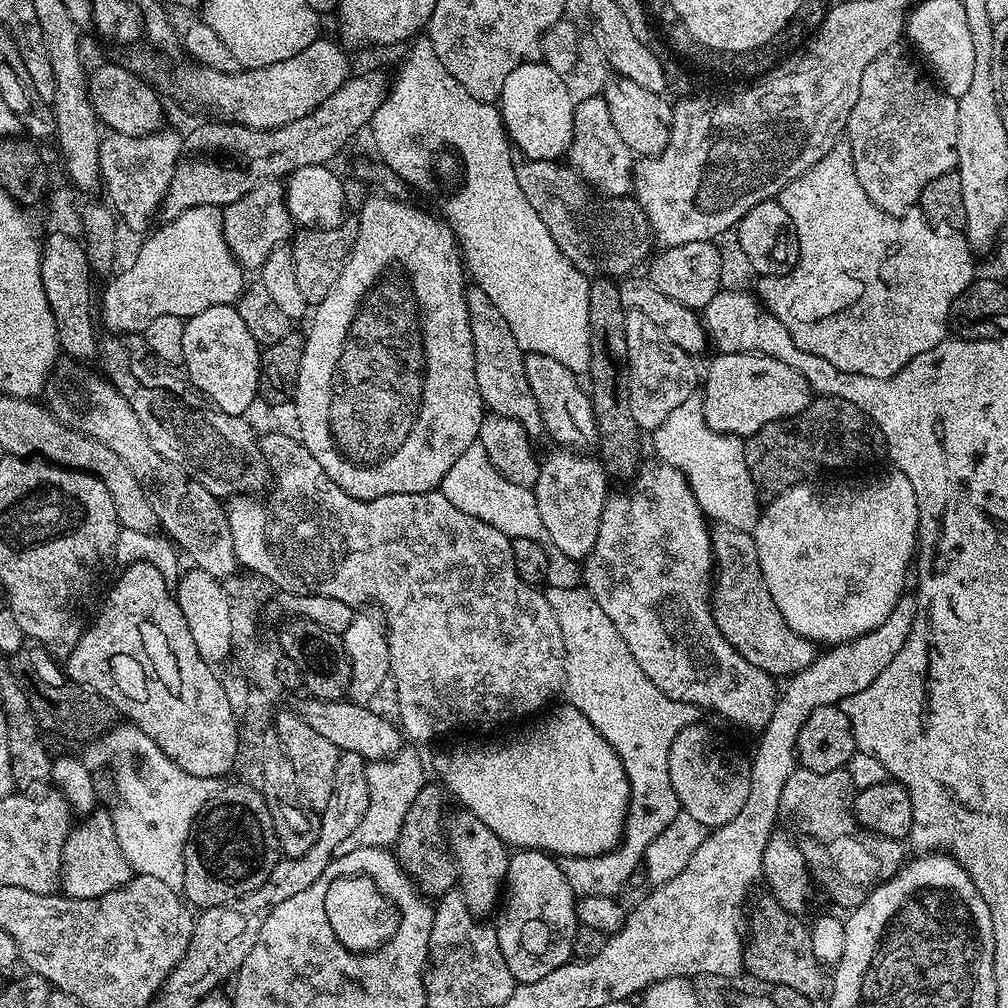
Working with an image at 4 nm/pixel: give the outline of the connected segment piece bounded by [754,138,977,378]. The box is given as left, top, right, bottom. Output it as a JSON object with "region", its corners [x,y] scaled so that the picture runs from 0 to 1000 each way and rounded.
{"region":[[[837,137],[830,139],[822,151],[815,153],[815,157],[812,157],[812,161],[808,161],[808,165],[800,169],[800,173],[792,173],[788,181],[780,184],[772,197],[774,203],[780,208],[780,212],[784,212],[784,220],[788,220],[790,225],[794,255],[788,268],[778,274],[754,274],[748,290],[759,307],[766,310],[768,315],[772,315],[772,319],[780,323],[780,327],[784,327],[792,345],[804,351],[812,351],[812,355],[819,355],[819,359],[823,359],[823,363],[831,363],[833,369],[859,371],[859,375],[883,375],[891,371],[891,367],[895,367],[904,357],[911,355],[911,351],[919,351],[919,347],[931,343],[931,339],[938,337],[942,329],[944,301],[960,287],[969,273],[968,262],[964,259],[965,248],[955,233],[930,228],[912,208],[902,208],[896,214],[884,214],[871,204],[867,204],[859,188],[855,188],[855,181],[851,181],[851,173],[847,173],[845,146]]]}

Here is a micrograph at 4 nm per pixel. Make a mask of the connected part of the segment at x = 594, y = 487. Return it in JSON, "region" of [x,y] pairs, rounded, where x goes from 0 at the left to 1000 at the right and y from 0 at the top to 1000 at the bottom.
{"region":[[[571,446],[552,447],[556,448],[537,459],[530,481],[534,510],[538,510],[547,543],[575,558],[583,553],[591,540],[599,499],[605,491],[605,473],[590,451],[583,452],[587,450],[576,450]]]}

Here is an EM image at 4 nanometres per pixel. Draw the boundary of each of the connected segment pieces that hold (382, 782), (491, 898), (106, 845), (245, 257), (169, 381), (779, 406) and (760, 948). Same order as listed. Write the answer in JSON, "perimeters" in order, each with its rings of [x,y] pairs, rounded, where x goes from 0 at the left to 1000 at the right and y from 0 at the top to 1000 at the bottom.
{"perimeters":[[[[409,740],[398,741],[386,754],[371,754],[365,758],[367,800],[363,800],[363,808],[348,825],[347,831],[335,838],[333,849],[342,849],[360,841],[385,841],[392,838],[403,812],[403,804],[407,804],[407,796],[415,792],[415,784],[419,784],[423,777],[421,754],[411,743],[405,741]]],[[[463,804],[455,805],[449,810],[447,807],[442,813],[444,840],[448,842],[448,850],[456,862],[454,881],[460,887],[464,902],[473,911],[480,911],[488,900],[493,900],[497,892],[498,882],[504,872],[506,841],[494,831],[494,827],[490,827],[490,823],[486,823],[486,819],[482,819],[482,815],[478,815],[478,812]]],[[[95,804],[86,811],[85,815],[87,817],[76,816],[68,824],[63,836],[63,860],[60,863],[60,881],[63,888],[69,891],[97,891],[129,875],[133,868],[113,827],[110,805]]],[[[277,178],[258,179],[236,200],[225,203],[222,211],[222,235],[226,247],[243,268],[256,268],[264,260],[268,248],[283,241],[291,233],[292,219],[286,211],[284,187]]],[[[107,331],[104,334],[97,345],[98,356],[103,356],[102,372],[110,377],[117,391],[129,399],[133,411],[137,411],[137,419],[141,419],[141,427],[145,427],[149,435],[149,442],[153,442],[153,446],[157,446],[163,456],[176,460],[183,469],[204,482],[204,486],[216,494],[258,490],[268,480],[266,459],[258,445],[256,429],[245,421],[242,413],[224,411],[199,393],[178,368],[175,370],[147,346],[142,332]]],[[[715,349],[707,354],[702,361],[702,370],[696,373],[696,396],[698,414],[709,429],[741,435],[748,432],[757,421],[791,413],[807,399],[808,390],[800,375],[772,355],[756,353],[752,349]]],[[[764,887],[757,888],[751,891],[750,898],[748,898],[748,893],[744,901],[744,939],[740,944],[741,959],[743,961],[746,959],[747,966],[752,971],[759,972],[762,978],[771,976],[784,978],[788,982],[792,982],[792,986],[800,986],[806,993],[813,993],[813,988],[818,987],[823,972],[822,969],[817,969],[818,957],[812,955],[808,950],[808,938],[803,918],[797,917],[799,914],[795,910],[784,907],[784,903],[776,903],[776,899],[772,899],[772,895]]]]}

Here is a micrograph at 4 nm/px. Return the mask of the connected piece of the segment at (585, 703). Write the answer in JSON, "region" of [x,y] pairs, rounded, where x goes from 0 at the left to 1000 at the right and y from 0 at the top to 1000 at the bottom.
{"region":[[[541,582],[539,588],[558,625],[559,689],[563,689],[563,697],[573,703],[595,725],[597,732],[605,736],[615,753],[621,756],[623,779],[627,785],[623,794],[623,810],[619,813],[619,827],[611,840],[595,849],[564,849],[559,854],[558,860],[572,890],[611,891],[616,888],[614,885],[630,867],[631,861],[633,865],[638,858],[645,835],[649,835],[649,831],[653,831],[653,827],[657,827],[657,823],[661,823],[661,819],[665,819],[665,815],[669,815],[677,804],[660,761],[668,727],[655,726],[655,718],[651,714],[643,718],[639,711],[639,698],[631,694],[631,675],[638,676],[639,667],[613,629],[609,617],[601,613],[597,601],[593,601],[582,582],[565,585]]]}

